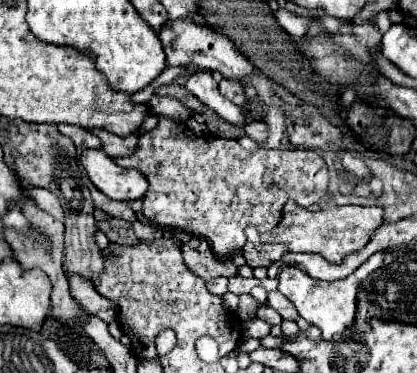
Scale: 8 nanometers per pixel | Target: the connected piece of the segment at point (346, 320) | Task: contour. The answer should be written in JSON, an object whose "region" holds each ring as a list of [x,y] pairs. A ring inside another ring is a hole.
{"region":[[[386,248],[378,250],[356,272],[352,272],[350,276],[336,280],[336,282],[316,280],[316,278],[310,278],[298,266],[286,266],[278,274],[278,280],[280,280],[278,290],[296,306],[298,314],[306,322],[310,322],[312,326],[318,326],[322,330],[324,340],[332,340],[334,334],[340,334],[354,324],[354,320],[356,320],[356,294],[360,292],[360,282],[364,282],[364,278],[368,278],[368,274],[372,274],[372,270],[380,268],[380,262],[384,262],[386,252],[388,252]]]}

